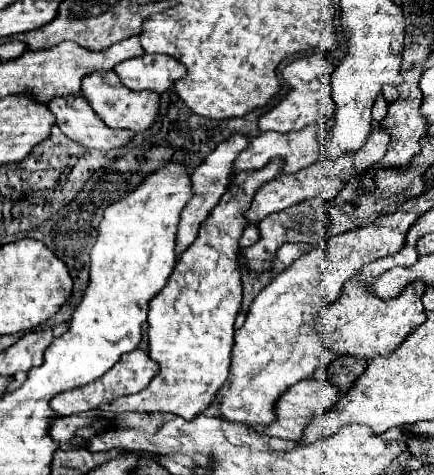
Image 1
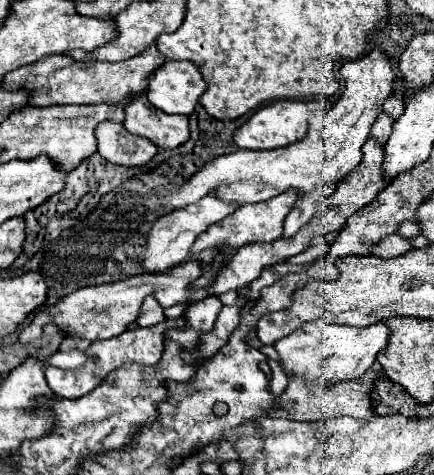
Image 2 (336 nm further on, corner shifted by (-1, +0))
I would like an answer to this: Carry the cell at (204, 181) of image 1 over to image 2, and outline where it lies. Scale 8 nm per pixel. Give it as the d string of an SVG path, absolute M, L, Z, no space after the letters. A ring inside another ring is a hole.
M146 297L144 303L142 303L142 309L140 309L140 315L136 319L136 323L140 327L152 327L160 321L164 321L164 309L158 305L158 301L154 297Z

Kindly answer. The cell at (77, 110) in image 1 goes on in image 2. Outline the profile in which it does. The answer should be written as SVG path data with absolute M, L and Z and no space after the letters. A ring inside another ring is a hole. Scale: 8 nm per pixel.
M102 121L96 127L96 139L98 153L106 161L116 165L140 167L146 165L158 153L158 147L152 141L130 135L120 123L114 121Z

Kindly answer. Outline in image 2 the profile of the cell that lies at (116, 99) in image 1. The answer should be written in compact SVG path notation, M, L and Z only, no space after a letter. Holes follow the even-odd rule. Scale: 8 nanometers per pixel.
M144 91L130 93L124 113L124 129L128 129L132 135L150 139L156 147L174 149L188 141L188 117L162 113L150 105Z

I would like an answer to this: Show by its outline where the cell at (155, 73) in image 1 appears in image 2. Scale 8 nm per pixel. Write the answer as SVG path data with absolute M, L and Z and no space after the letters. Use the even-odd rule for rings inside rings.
M168 59L148 81L148 101L164 113L190 115L204 93L206 83L192 61Z

